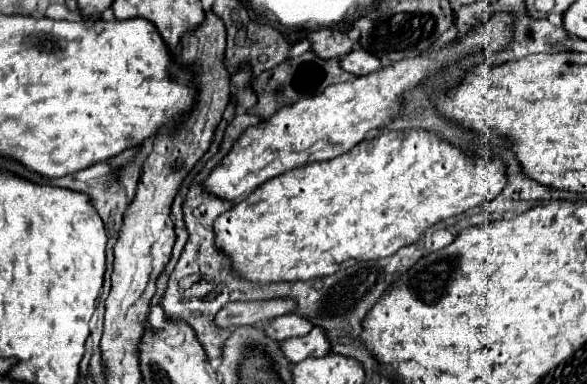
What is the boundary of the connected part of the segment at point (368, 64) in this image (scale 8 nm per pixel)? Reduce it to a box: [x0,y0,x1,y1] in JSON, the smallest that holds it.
[341,47,381,75]

